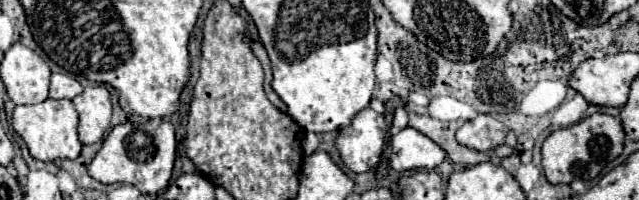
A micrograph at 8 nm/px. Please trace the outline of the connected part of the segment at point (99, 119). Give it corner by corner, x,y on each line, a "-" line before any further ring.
89,85
73,99
79,113
79,139
83,145
102,141
112,119
112,101
103,85

